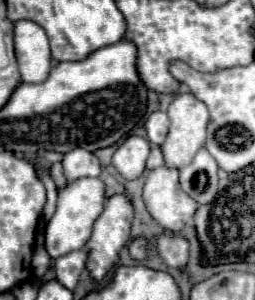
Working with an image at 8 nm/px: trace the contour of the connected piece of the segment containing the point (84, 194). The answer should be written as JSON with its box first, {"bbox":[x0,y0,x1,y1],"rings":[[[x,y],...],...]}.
{"bbox":[45,163,105,259],"rings":[[[53,163],[51,165],[51,177],[57,185],[57,211],[51,217],[51,221],[47,223],[47,231],[45,231],[45,249],[47,253],[57,259],[69,251],[75,249],[83,249],[83,245],[89,241],[91,237],[91,227],[95,223],[95,219],[101,215],[103,211],[103,203],[105,203],[105,183],[97,177],[97,179],[79,179],[73,183],[65,181],[65,175],[61,171],[61,163]]]}

